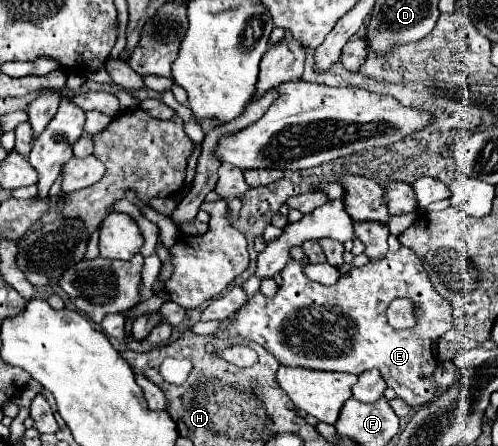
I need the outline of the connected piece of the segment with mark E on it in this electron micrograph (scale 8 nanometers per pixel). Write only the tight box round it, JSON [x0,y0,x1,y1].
[214,235,452,407]

